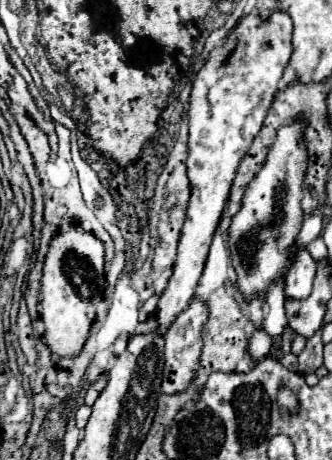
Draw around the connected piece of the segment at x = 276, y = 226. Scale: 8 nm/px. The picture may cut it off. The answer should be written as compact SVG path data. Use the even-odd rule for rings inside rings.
M300 119L290 127L282 127L268 153L268 159L256 179L248 185L242 209L230 225L230 253L238 273L238 287L246 299L254 299L266 291L278 275L286 275L286 291L292 299L306 299L310 295L314 279L314 259L302 247L294 259L290 259L290 245L294 243L298 229L304 221L302 215L302 179L306 171L306 145L300 141L302 123Z

